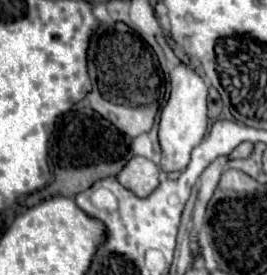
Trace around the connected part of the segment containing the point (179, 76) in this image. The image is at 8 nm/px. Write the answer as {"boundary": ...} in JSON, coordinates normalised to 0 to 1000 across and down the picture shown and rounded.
{"boundary":[[[663,240],[640,255],[640,349],[603,400],[596,429],[596,531],[603,531],[603,618],[678,625],[708,596],[715,545],[760,509],[775,480],[775,305],[753,269],[700,240]]]}

